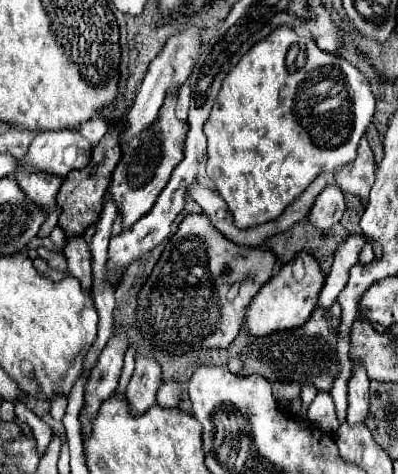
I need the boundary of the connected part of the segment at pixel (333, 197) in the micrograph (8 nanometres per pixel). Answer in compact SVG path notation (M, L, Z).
M329 184L315 200L311 212L309 212L309 222L317 226L319 230L327 230L329 226L337 224L345 212L345 196L337 184Z

